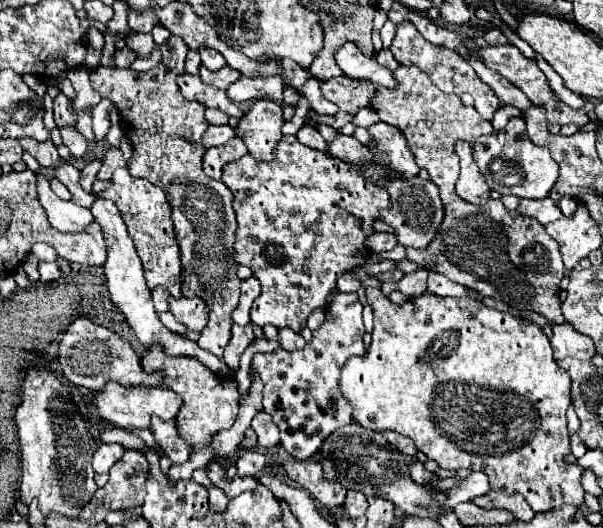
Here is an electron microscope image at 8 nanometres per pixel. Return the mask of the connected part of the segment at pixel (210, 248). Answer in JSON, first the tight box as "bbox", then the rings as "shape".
{"bbox":[90,36,242,358],"shape":[[[172,36],[168,38],[166,44],[158,48],[164,50],[164,58],[158,64],[158,68],[148,70],[148,72],[136,72],[130,68],[112,69],[98,66],[96,70],[90,72],[90,82],[102,98],[109,99],[120,108],[122,130],[134,148],[134,158],[128,170],[132,172],[132,176],[146,178],[152,184],[160,186],[168,198],[168,204],[172,206],[176,242],[180,246],[180,256],[182,256],[182,294],[190,298],[204,298],[204,302],[208,302],[208,324],[200,332],[198,344],[220,358],[230,340],[232,310],[236,308],[236,302],[240,300],[240,282],[242,282],[238,278],[238,262],[232,258],[232,254],[236,252],[234,250],[236,216],[232,208],[234,196],[224,182],[208,178],[202,168],[202,156],[206,152],[202,146],[202,134],[208,128],[208,122],[204,120],[206,106],[200,102],[184,100],[184,96],[180,94],[180,88],[176,86],[176,78],[184,74],[184,60],[188,54],[188,46],[184,46],[180,38]]]}

